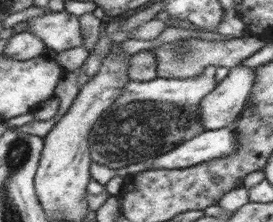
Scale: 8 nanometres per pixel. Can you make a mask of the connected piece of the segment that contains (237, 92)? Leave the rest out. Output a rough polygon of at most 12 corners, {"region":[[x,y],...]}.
{"region":[[239,64],[199,101],[203,132],[230,126],[253,83]]}

